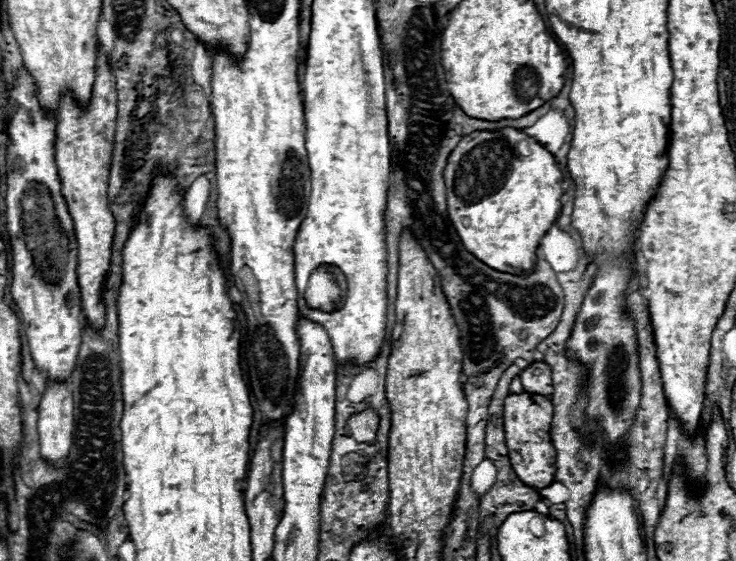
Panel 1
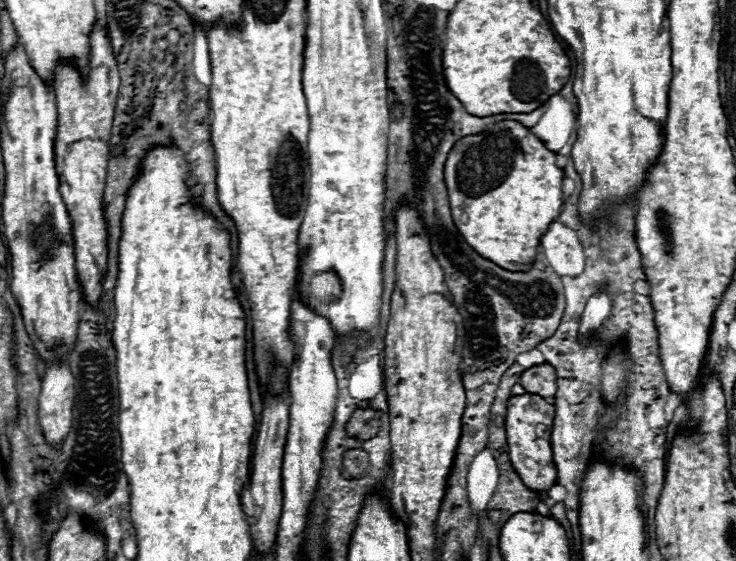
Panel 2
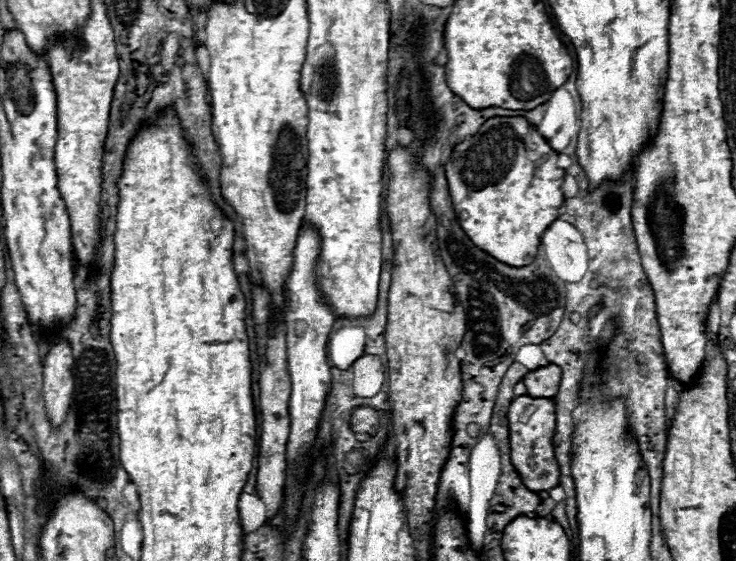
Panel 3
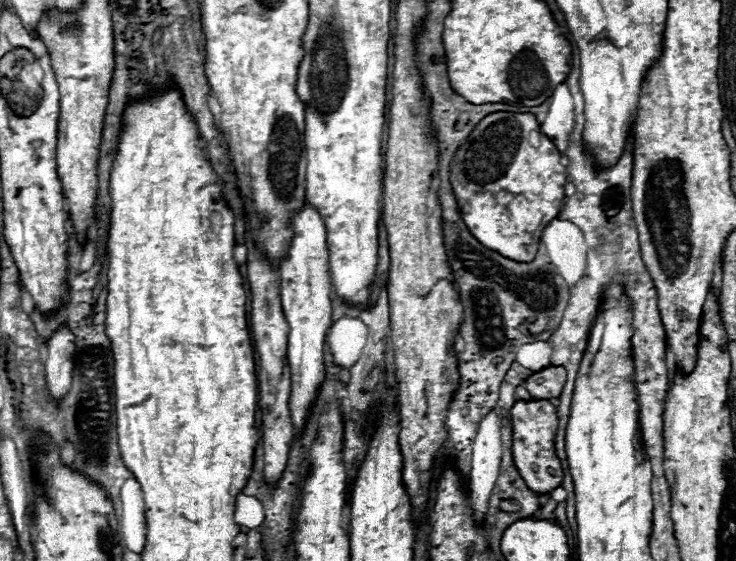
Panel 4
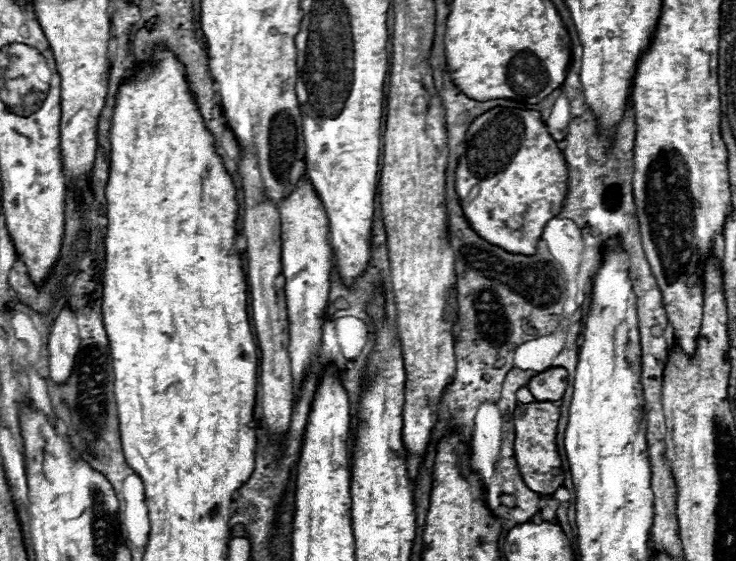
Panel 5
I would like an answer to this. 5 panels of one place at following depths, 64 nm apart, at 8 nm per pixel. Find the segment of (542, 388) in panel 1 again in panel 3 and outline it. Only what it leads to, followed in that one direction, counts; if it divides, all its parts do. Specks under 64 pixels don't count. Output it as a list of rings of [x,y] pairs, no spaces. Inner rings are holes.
[[[548,364],[542,366],[542,370],[530,370],[522,382],[532,398],[554,398],[560,386],[562,372],[558,366]]]

